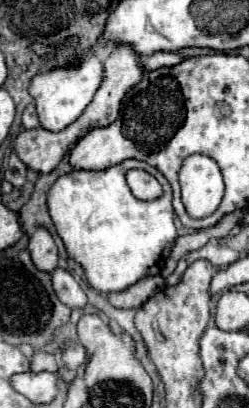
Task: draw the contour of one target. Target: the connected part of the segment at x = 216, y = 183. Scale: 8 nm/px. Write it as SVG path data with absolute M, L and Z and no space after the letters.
M191 155L179 169L181 201L195 219L211 215L223 199L223 177L219 165L207 155Z

